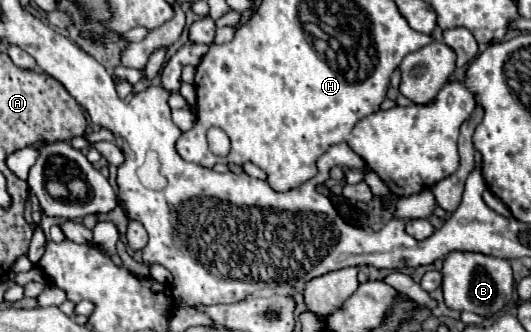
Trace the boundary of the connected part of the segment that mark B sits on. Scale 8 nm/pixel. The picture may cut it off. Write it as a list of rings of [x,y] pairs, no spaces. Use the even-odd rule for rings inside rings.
[[[456,250],[444,258],[442,276],[444,276],[442,290],[444,290],[444,300],[448,308],[468,310],[468,312],[488,316],[488,314],[498,314],[512,302],[514,278],[512,278],[512,268],[504,258],[486,256],[480,252]]]

